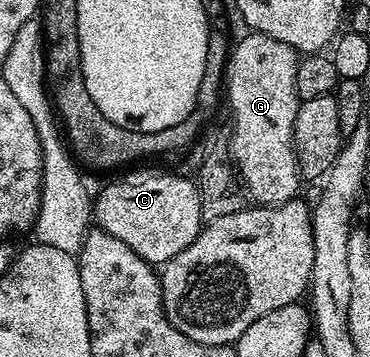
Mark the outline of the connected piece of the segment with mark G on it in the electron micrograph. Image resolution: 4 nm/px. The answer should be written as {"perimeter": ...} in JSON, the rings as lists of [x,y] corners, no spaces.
{"perimeter":[[[255,32],[236,42],[227,55],[226,106],[228,102],[232,109],[230,158],[239,181],[244,181],[247,197],[262,206],[293,201],[302,185],[292,147],[294,116],[298,116],[301,104],[296,95],[297,61],[298,52],[290,44]]]}

